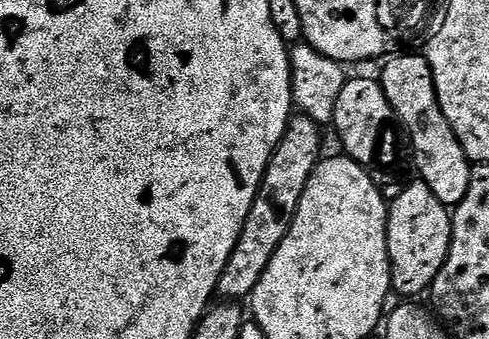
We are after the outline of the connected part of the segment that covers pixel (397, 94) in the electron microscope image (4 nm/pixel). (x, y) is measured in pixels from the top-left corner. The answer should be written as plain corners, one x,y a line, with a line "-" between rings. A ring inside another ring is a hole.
407,53
404,57
395,55
383,69
381,84
393,111
399,116
399,123
405,130
406,140
415,148
414,172
418,180
423,181
441,199
441,203
454,207
465,199
465,191
469,191
472,162
468,161
457,135
453,135
453,127
449,127
449,119
439,106
437,91
433,83
433,71
429,67
426,56

